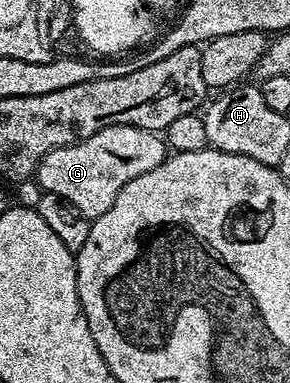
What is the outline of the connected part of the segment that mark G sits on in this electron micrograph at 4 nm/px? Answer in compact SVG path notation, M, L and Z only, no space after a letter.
M115 125L98 131L98 135L90 135L90 139L47 153L38 163L34 180L44 193L53 193L66 199L66 203L74 203L84 217L95 219L110 211L114 199L118 199L118 191L122 191L130 179L154 171L165 156L166 142L159 132L133 125Z

